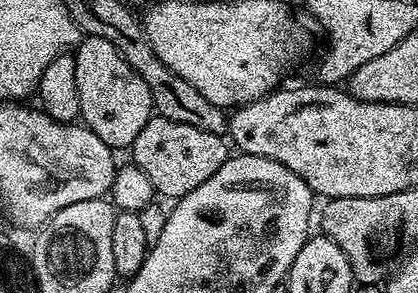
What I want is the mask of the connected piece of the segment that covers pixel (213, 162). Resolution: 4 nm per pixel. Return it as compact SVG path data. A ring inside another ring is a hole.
M152 116L144 128L140 128L140 136L136 136L132 147L133 165L140 168L152 180L155 195L162 194L169 200L177 200L188 192L200 188L208 176L212 176L226 163L228 142L223 135L204 132L200 128L192 128L192 124L176 124L176 120L168 120Z

